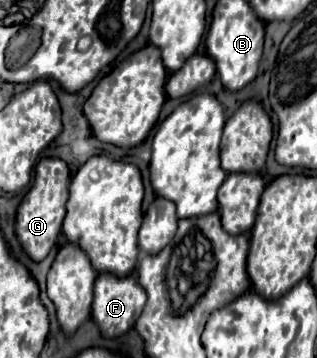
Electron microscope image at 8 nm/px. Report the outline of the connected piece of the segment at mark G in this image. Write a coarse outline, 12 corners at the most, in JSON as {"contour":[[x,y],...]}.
{"contour":[[43,158],[17,208],[31,260],[55,246],[69,198],[69,168]]}

